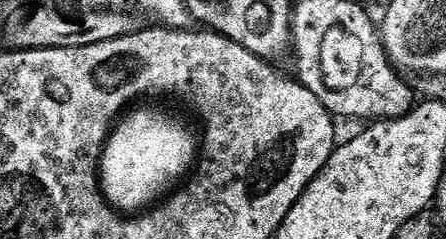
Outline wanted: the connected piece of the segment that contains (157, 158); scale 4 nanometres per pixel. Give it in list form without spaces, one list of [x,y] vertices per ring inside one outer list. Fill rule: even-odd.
[[[136,109],[126,112],[114,124],[99,162],[101,191],[105,194],[106,201],[125,215],[148,210],[154,203],[160,202],[194,168],[199,156],[198,138],[193,138],[192,131],[179,118],[172,117],[161,109]]]

